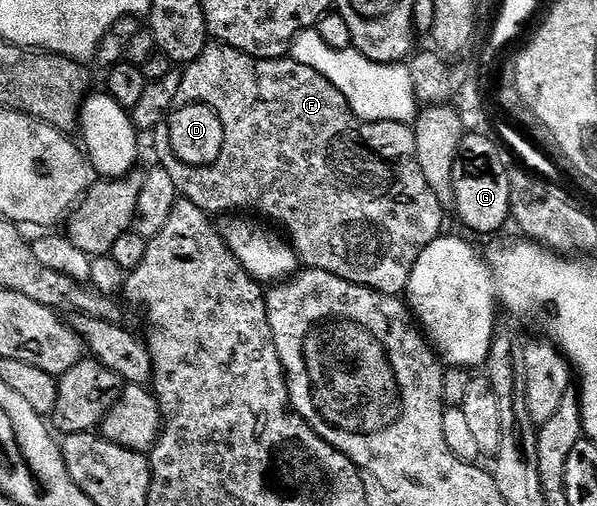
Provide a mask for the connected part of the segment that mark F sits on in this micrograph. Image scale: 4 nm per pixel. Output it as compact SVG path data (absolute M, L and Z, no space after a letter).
M216 42L214 45L207 46L192 63L186 64L184 71L187 72L184 73L183 80L177 83L178 98L194 97L200 101L210 101L213 109L217 109L217 113L221 113L221 125L225 125L225 149L219 160L213 164L213 170L210 172L210 174L212 173L212 187L207 191L207 200L202 200L203 210L208 213L260 211L261 214L268 215L273 222L280 223L287 230L286 238L296 252L320 251L321 254L327 255L326 266L331 269L341 269L342 274L349 277L351 282L359 283L362 287L371 287L374 291L380 291L386 295L402 296L406 292L407 282L417 257L421 257L424 249L434 239L438 239L444 230L445 208L438 203L437 194L433 193L433 189L429 187L425 173L422 172L421 165L418 163L414 130L406 123L395 123L392 120L371 122L359 119L350 107L346 96L336 84L330 83L317 69L313 69L309 65L301 65L290 57L256 59L254 55L246 55L241 49Z

